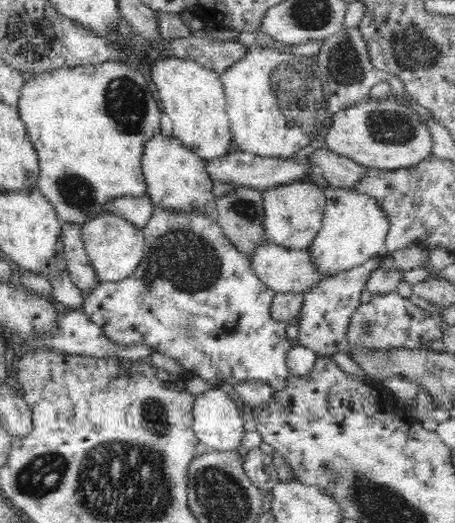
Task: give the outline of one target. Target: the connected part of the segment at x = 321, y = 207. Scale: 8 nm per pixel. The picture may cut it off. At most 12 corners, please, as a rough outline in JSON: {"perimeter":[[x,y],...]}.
{"perimeter":[[310,180],[263,191],[272,244],[309,249],[325,217]]}

